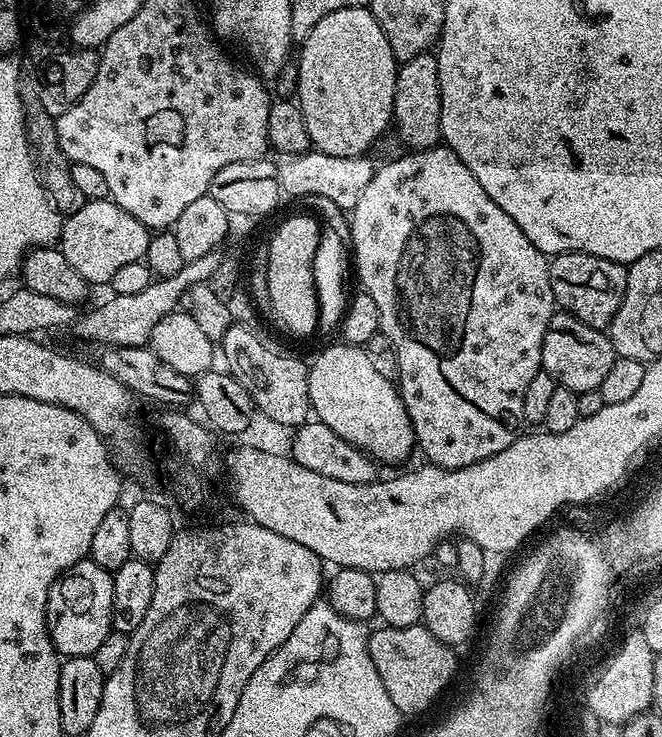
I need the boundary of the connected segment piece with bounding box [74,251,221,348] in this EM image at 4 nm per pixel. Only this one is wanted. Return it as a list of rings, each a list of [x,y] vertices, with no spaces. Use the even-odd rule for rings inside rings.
[[[219,251],[206,254],[206,258],[194,258],[185,262],[182,270],[174,274],[168,280],[157,279],[146,290],[139,294],[122,294],[121,296],[109,295],[105,304],[92,308],[88,313],[77,315],[74,321],[74,329],[84,340],[93,340],[99,346],[110,348],[125,348],[126,346],[145,347],[151,341],[154,334],[154,326],[166,318],[166,314],[177,311],[181,307],[181,300],[186,290],[192,284],[207,284],[217,269],[220,262]]]

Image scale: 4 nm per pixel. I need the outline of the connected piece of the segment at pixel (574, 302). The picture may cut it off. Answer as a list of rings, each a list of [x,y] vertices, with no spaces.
[[[560,252],[548,262],[550,290],[554,290],[557,309],[586,322],[586,326],[607,329],[624,297],[628,269],[618,262],[591,256],[585,252]]]

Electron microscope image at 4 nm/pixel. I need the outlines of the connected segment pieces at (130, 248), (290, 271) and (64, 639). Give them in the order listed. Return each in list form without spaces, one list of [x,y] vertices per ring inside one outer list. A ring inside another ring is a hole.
[[[112,199],[89,200],[73,216],[65,219],[58,247],[66,262],[70,262],[89,285],[107,285],[120,267],[143,260],[149,235],[150,230],[145,224],[138,222],[134,214],[126,214],[126,210]]]
[[[289,215],[289,222],[283,223],[283,229],[276,232],[274,246],[270,249],[270,270],[268,284],[274,294],[276,312],[279,320],[284,320],[288,328],[297,334],[316,332],[318,322],[318,294],[314,286],[314,250],[318,250],[318,242],[322,224],[315,215]]]
[[[91,558],[78,561],[70,572],[71,574],[65,574],[52,583],[52,589],[48,595],[48,633],[61,657],[92,657],[101,642],[106,639],[106,634],[112,631],[112,599],[114,598],[112,573],[95,564]]]

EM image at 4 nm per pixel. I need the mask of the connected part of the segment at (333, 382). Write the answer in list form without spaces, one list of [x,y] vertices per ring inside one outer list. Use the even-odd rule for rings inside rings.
[[[335,343],[318,353],[308,369],[308,393],[315,419],[330,426],[338,438],[350,442],[381,465],[402,463],[412,448],[414,452],[417,443],[397,385],[374,370],[363,347]]]

